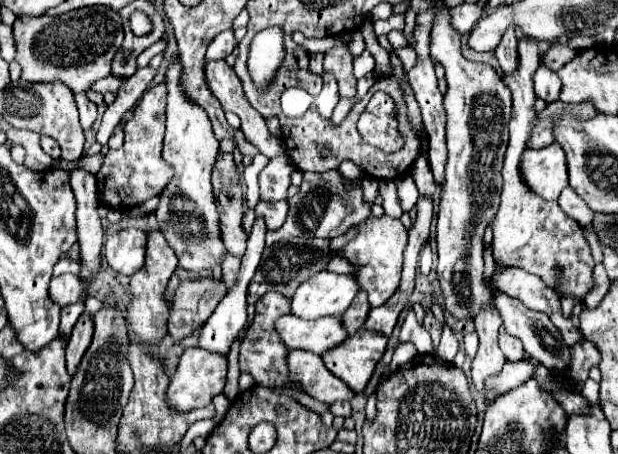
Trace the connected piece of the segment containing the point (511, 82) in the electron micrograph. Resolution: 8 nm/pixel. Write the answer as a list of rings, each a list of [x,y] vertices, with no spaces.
[[[519,39],[519,67],[513,75],[505,75],[505,83],[513,93],[513,115],[509,121],[509,147],[505,153],[505,165],[503,165],[503,191],[501,191],[501,205],[493,221],[493,255],[499,265],[513,265],[521,267],[537,277],[541,277],[547,287],[555,289],[555,269],[563,269],[563,285],[559,291],[561,297],[575,295],[577,299],[583,299],[587,291],[593,285],[593,255],[591,247],[585,239],[583,227],[571,219],[557,201],[545,201],[539,195],[533,195],[529,187],[525,187],[525,179],[521,179],[521,155],[527,151],[529,135],[533,133],[533,123],[537,123],[537,111],[535,111],[535,91],[533,91],[533,75],[537,67],[541,65],[539,59],[539,47],[531,39]]]

